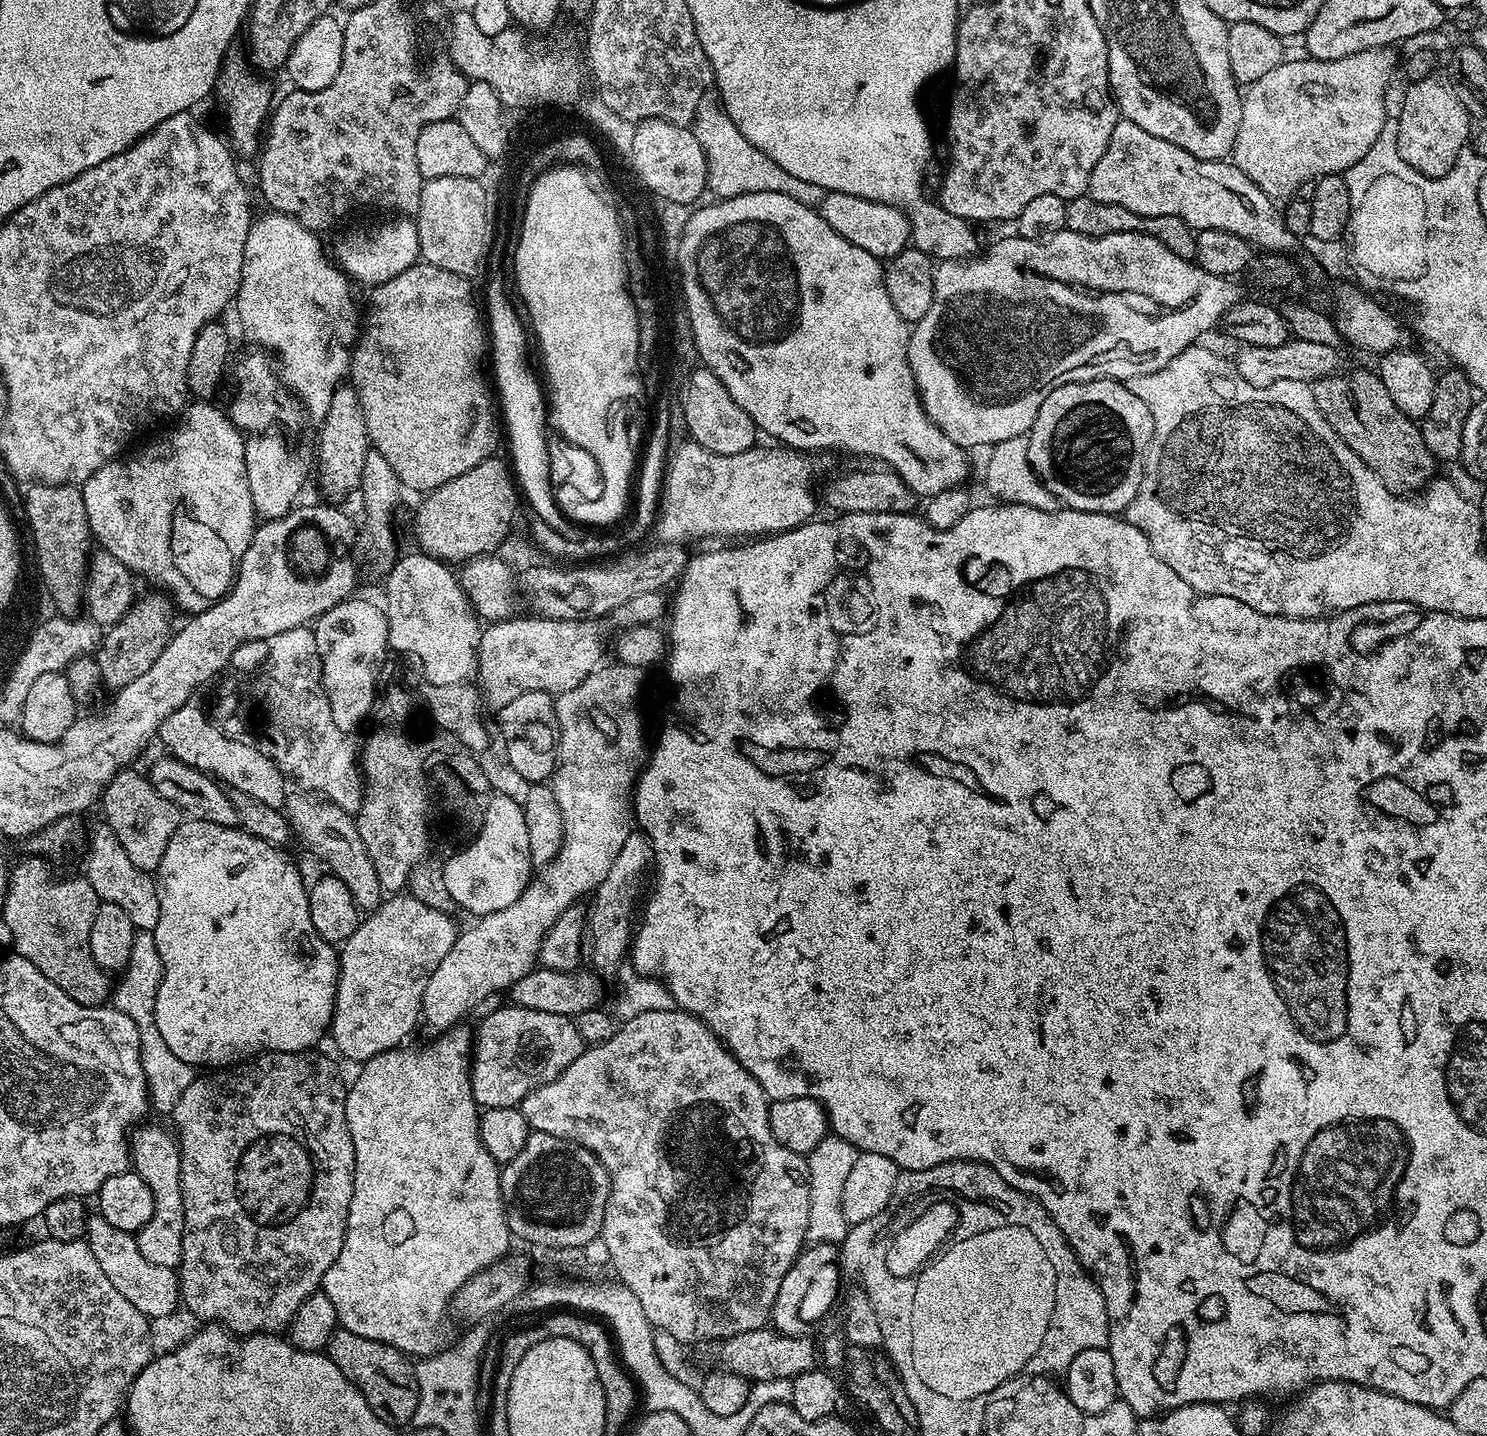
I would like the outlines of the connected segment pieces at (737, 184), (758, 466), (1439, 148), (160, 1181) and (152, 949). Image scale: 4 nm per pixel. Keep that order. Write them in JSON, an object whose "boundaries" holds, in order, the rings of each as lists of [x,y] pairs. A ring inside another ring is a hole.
{"boundaries":[[[[715,87],[708,88],[706,94],[702,94],[702,102],[698,102],[698,110],[690,127],[698,138],[698,146],[702,146],[706,154],[707,189],[717,200],[738,198],[742,194],[786,194],[786,198],[794,198],[794,202],[802,202],[802,206],[816,208],[826,195],[824,189],[814,182],[802,182],[802,178],[786,174],[786,170],[782,170],[778,162],[766,158],[766,154],[762,154],[758,146],[746,142],[742,130],[738,130],[738,126],[734,126],[734,122],[728,117]]],[[[684,442],[679,445],[671,453],[670,459],[667,461],[667,471],[664,474],[664,483],[663,483],[663,493],[660,498],[659,502],[659,513],[658,513],[658,523],[655,525],[654,532],[655,535],[658,534],[660,536],[659,539],[661,541],[670,543],[670,544],[684,544],[685,542],[689,542],[688,540],[700,540],[703,538],[703,536],[740,536],[736,538],[763,538],[765,536],[775,536],[777,532],[788,532],[792,528],[797,528],[799,524],[807,524],[809,521],[813,519],[817,515],[816,512],[816,500],[818,504],[818,496],[816,493],[816,496],[814,493],[812,493],[812,479],[816,476],[816,464],[814,461],[812,461],[813,457],[809,455],[809,453],[803,451],[803,450],[793,450],[787,446],[772,446],[776,448],[763,448],[763,446],[757,446],[754,448],[751,448],[750,450],[746,450],[742,454],[714,454],[710,450],[706,450],[701,446],[701,444],[695,443],[695,442]]],[[[1433,74],[1420,81],[1411,81],[1400,104],[1400,116],[1395,117],[1400,157],[1414,170],[1433,178],[1445,176],[1451,170],[1458,154],[1465,151],[1470,140],[1470,113],[1465,101],[1460,101],[1438,77]]],[[[144,1122],[130,1136],[131,1167],[150,1186],[154,1194],[154,1214],[150,1222],[135,1233],[138,1250],[142,1250],[150,1262],[157,1266],[179,1269],[182,1262],[182,1182],[180,1181],[180,1146],[175,1135],[172,1136],[160,1124]]],[[[137,931],[134,946],[130,950],[130,962],[119,980],[120,985],[117,988],[115,985],[110,1000],[118,1011],[126,1014],[126,1018],[130,1018],[130,1022],[134,1022],[134,1026],[138,1026],[140,1061],[142,1070],[146,1074],[146,1086],[151,1107],[155,1111],[157,1108],[164,1114],[171,1114],[174,1106],[178,1106],[178,1098],[182,1098],[186,1086],[190,1086],[190,1082],[196,1080],[198,1072],[193,1065],[174,1058],[174,1054],[170,1054],[170,1046],[166,1046],[165,1040],[162,1039],[162,1034],[158,1034],[154,1006],[158,986],[164,981],[164,967],[162,958],[156,952],[156,937],[153,933]]]]}

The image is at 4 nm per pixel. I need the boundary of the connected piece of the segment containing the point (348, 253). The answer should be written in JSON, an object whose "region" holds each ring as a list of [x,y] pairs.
{"region":[[[388,218],[385,224],[376,224],[373,228],[362,229],[361,232],[348,232],[337,242],[336,256],[339,267],[355,283],[357,280],[360,284],[375,286],[390,282],[390,278],[398,278],[402,270],[410,270],[410,266],[421,259],[415,219]]]}

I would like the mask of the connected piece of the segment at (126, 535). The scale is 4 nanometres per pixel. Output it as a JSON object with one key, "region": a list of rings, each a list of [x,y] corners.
{"region":[[[212,402],[189,403],[179,417],[179,420],[181,420],[176,432],[166,433],[161,440],[150,441],[145,448],[138,449],[133,456],[125,455],[123,458],[110,461],[106,466],[98,469],[82,486],[86,518],[88,519],[88,531],[91,539],[95,543],[97,540],[100,543],[97,545],[103,551],[114,554],[114,558],[118,558],[118,562],[122,562],[122,566],[126,566],[139,579],[141,576],[142,579],[149,580],[152,583],[149,585],[155,586],[171,596],[173,605],[177,609],[185,608],[188,614],[205,612],[221,596],[228,594],[236,570],[240,567],[240,560],[246,554],[246,550],[252,541],[252,536],[258,527],[256,508],[250,498],[250,482],[246,482],[246,462],[244,461],[245,433],[232,423],[223,407],[215,408],[214,405],[215,403]]]}

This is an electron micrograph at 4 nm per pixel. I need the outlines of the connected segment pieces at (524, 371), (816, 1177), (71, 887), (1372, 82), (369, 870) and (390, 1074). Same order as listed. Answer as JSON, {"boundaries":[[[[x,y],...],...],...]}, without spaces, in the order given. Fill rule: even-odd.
{"boundaries":[[[[492,284],[488,288],[488,292],[489,292],[489,296],[488,296],[488,312],[486,308],[486,328],[487,331],[490,333],[490,368],[491,371],[492,368],[494,371],[496,371],[496,380],[494,376],[494,388],[495,391],[498,393],[498,408],[499,411],[502,413],[503,427],[506,429],[506,448],[508,444],[509,450],[512,451],[512,458],[510,457],[510,468],[511,471],[514,473],[514,480],[515,483],[518,485],[518,492],[519,495],[522,497],[523,503],[525,500],[525,502],[528,503],[529,506],[532,507],[534,511],[536,511],[536,513],[534,514],[535,519],[537,521],[552,520],[552,524],[564,524],[564,512],[558,506],[558,502],[556,501],[556,496],[552,492],[552,479],[550,478],[550,462],[548,461],[548,433],[546,431],[549,409],[546,407],[546,392],[545,389],[542,387],[541,377],[539,375],[537,375],[538,377],[536,377],[535,374],[532,373],[532,364],[530,361],[528,361],[528,340],[530,344],[530,336],[529,333],[526,331],[526,324],[525,321],[522,319],[521,313],[519,311],[517,311],[518,313],[516,313],[515,310],[512,309],[512,304],[510,301],[508,301],[508,296],[506,293],[504,293],[503,286],[500,284]]],[[[830,1134],[812,1152],[807,1153],[810,1214],[808,1215],[808,1240],[813,1244],[843,1245],[849,1230],[846,1214],[842,1214],[842,1189],[858,1155],[858,1149],[841,1136]]],[[[32,859],[36,860],[24,860],[21,864],[13,863],[8,873],[8,893],[2,906],[2,922],[10,930],[12,947],[19,956],[34,962],[34,966],[38,966],[38,970],[42,970],[42,974],[46,974],[46,978],[50,978],[50,982],[58,986],[58,990],[74,998],[74,1002],[87,1008],[103,1005],[110,996],[110,976],[98,967],[90,954],[90,926],[94,922],[98,903],[94,886],[90,886],[90,882],[80,874],[76,874],[73,880],[55,880],[51,870],[44,865],[47,863],[43,859]]],[[[1391,47],[1371,48],[1337,60],[1313,60],[1309,58],[1302,62],[1284,62],[1274,66],[1274,70],[1270,70],[1270,74],[1265,74],[1264,77],[1258,78],[1258,82],[1247,85],[1246,91],[1243,93],[1240,102],[1242,122],[1238,126],[1238,138],[1230,153],[1231,163],[1237,164],[1242,170],[1242,174],[1246,174],[1246,178],[1250,178],[1250,182],[1254,182],[1267,196],[1273,198],[1291,197],[1298,190],[1298,186],[1307,180],[1343,174],[1346,169],[1354,166],[1364,157],[1366,150],[1370,150],[1370,146],[1374,146],[1374,142],[1378,142],[1378,134],[1382,134],[1384,122],[1389,119],[1390,112],[1384,105],[1384,91],[1387,90],[1388,83],[1391,82],[1392,75],[1396,72],[1396,56],[1392,52],[1395,51]]],[[[289,795],[286,800],[291,835],[295,839],[297,836],[328,867],[325,869],[331,875],[346,882],[346,890],[350,890],[350,898],[354,898],[361,913],[373,912],[382,902],[382,889],[378,882],[378,873],[374,871],[374,862],[370,862],[370,854],[366,854],[366,842],[362,842],[362,834],[358,834],[354,816],[321,795],[297,795]]],[[[453,1026],[449,1028],[448,1031],[439,1033],[435,1038],[432,1038],[436,1040],[430,1041],[425,1048],[416,1049],[404,1046],[391,1048],[390,1051],[375,1056],[373,1060],[363,1061],[361,1068],[364,1069],[357,1074],[356,1081],[354,1081],[353,1084],[351,1081],[350,1087],[348,1088],[348,1097],[346,1098],[346,1122],[348,1123],[348,1129],[350,1130],[350,1138],[354,1142],[354,1158],[356,1159],[356,1169],[354,1170],[354,1194],[350,1198],[348,1225],[346,1226],[346,1234],[344,1235],[344,1241],[342,1242],[342,1250],[338,1254],[334,1266],[330,1266],[330,1270],[326,1270],[322,1290],[326,1294],[326,1298],[330,1298],[330,1302],[334,1302],[336,1319],[340,1328],[350,1330],[362,1338],[370,1338],[371,1340],[377,1340],[383,1344],[394,1346],[399,1352],[405,1353],[412,1358],[433,1356],[437,1352],[441,1352],[449,1347],[450,1339],[448,1340],[447,1316],[448,1312],[450,1316],[450,1305],[452,1299],[456,1296],[457,1290],[460,1289],[471,1276],[478,1274],[483,1268],[489,1268],[492,1264],[495,1264],[497,1260],[505,1259],[505,1257],[509,1255],[508,1247],[510,1247],[511,1244],[514,1244],[514,1237],[512,1233],[508,1231],[508,1219],[504,1213],[504,1199],[502,1198],[502,1190],[500,1189],[501,1165],[497,1164],[494,1158],[490,1158],[486,1146],[482,1146],[482,1138],[480,1137],[481,1109],[478,1107],[474,1094],[472,1093],[472,1049],[474,1047],[474,1032],[471,1027],[469,1029],[464,1027],[465,1026]]]]}

